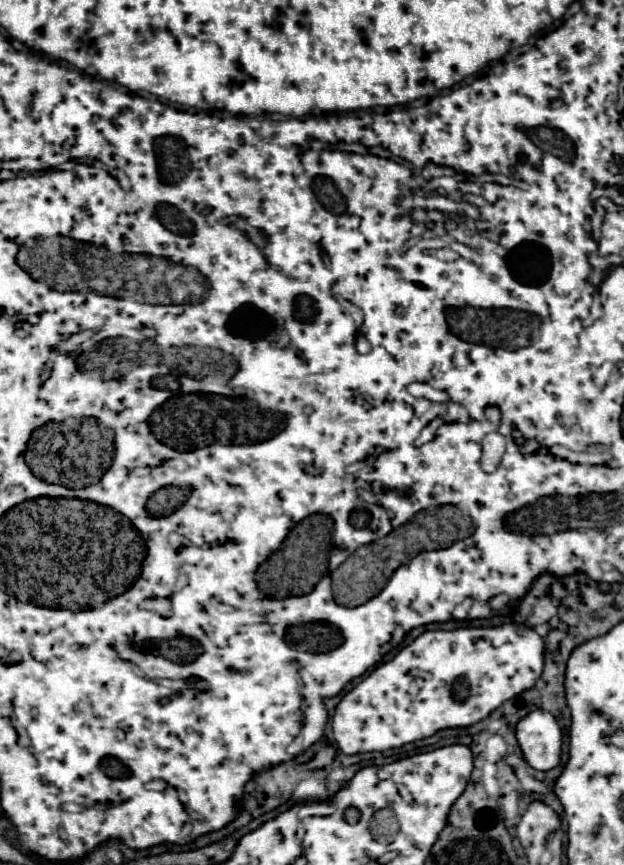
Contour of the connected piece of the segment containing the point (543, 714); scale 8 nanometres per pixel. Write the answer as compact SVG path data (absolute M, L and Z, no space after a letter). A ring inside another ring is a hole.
M543 708L529 712L517 722L515 736L529 766L547 771L559 764L563 734L551 712Z

